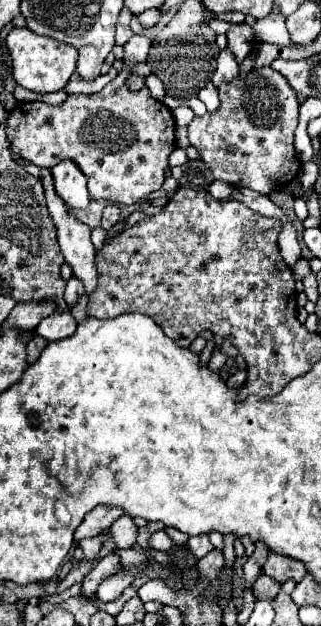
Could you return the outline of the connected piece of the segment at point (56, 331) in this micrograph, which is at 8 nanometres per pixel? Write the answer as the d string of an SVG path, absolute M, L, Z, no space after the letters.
M64 311L64 313L52 313L48 319L44 319L36 327L36 333L48 341L56 341L56 339L66 339L68 335L72 335L76 327L78 327L78 321L72 317L70 311Z

